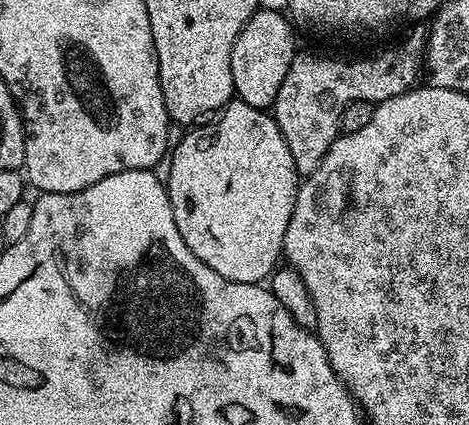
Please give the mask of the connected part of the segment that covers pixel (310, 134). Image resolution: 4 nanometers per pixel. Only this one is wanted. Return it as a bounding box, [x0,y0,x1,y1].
[272,33,424,176]

